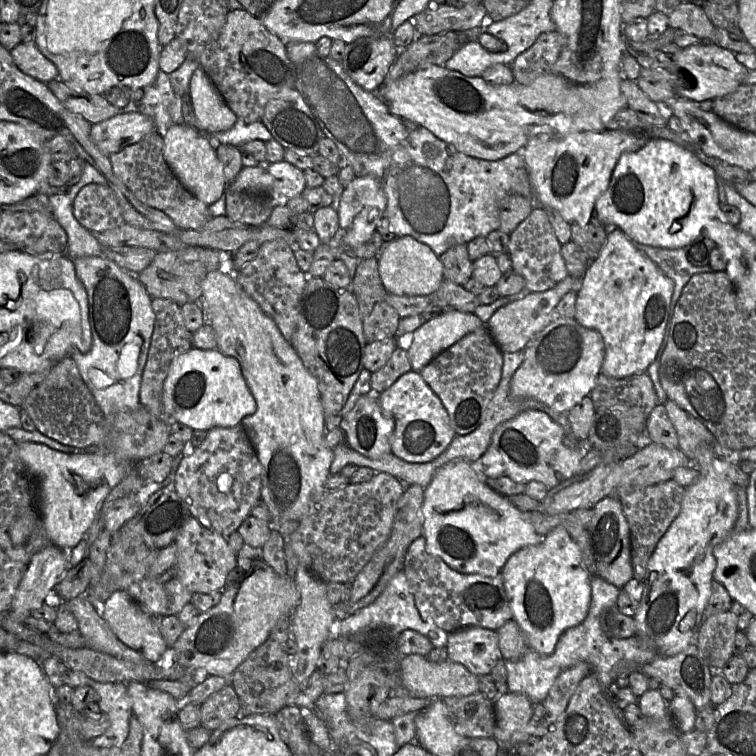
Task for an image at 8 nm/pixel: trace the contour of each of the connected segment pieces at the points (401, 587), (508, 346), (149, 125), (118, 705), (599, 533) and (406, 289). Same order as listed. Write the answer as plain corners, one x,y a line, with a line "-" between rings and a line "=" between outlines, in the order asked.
403,571
390,580
383,593
372,604
342,620
336,620
331,627
331,637
354,636
370,630
384,630
394,635
394,638
403,630
413,630
427,637
434,647
445,647
450,634
422,617
417,608
411,584
=
568,275
553,288
536,293
528,293
525,297
512,301
498,309
489,319
486,328
504,353
513,353
525,349
533,337
541,332
551,321
553,311
560,299
570,290
578,291
581,287
581,279
=
123,113
91,125
90,135
101,152
110,156
139,142
155,130
153,120
142,113
=
92,682
92,687
99,696
98,704
102,713
110,720
110,726
100,736
90,740
99,748
121,745
129,733
129,720
132,702
127,693
126,684
122,682
=
610,495
593,507
593,517
587,526
591,557
591,579
598,576
618,588
633,578
630,548
630,530
618,497
=
411,236
396,237
378,255
378,270
388,293
398,296
425,296
434,293
444,280
443,264
433,250

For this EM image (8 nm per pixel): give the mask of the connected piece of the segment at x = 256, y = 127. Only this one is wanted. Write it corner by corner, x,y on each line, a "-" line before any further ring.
238,118
232,128
226,131
211,134
220,144
229,144
240,147
252,140
267,142
273,139
272,134
261,122
247,122

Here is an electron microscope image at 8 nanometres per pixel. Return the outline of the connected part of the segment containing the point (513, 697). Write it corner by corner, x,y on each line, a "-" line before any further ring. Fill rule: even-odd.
509,691
495,700
494,706
496,723
493,737
502,744
530,721
535,704
527,695

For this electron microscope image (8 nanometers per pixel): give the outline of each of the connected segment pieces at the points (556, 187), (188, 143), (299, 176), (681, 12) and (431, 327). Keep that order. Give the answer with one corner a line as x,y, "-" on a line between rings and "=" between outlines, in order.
623,130
584,131
556,137
549,134
539,134
530,137
522,149
530,183
534,191
535,206
538,202
543,208
557,211
567,222
585,226
595,208
597,198
607,190
612,172
620,158
626,152
634,152
648,142
=
172,124
163,136
163,157
180,183
208,206
226,191
228,182
215,147
203,132
189,125
=
289,162
267,164
266,168
274,178
273,192
280,198
301,196
307,187
303,170
=
681,2
668,18
671,28
685,30
704,41
715,43
716,27
707,17
701,3
=
445,311
437,314
413,332
407,350
412,370
420,372
438,354
484,325
477,315
470,312

